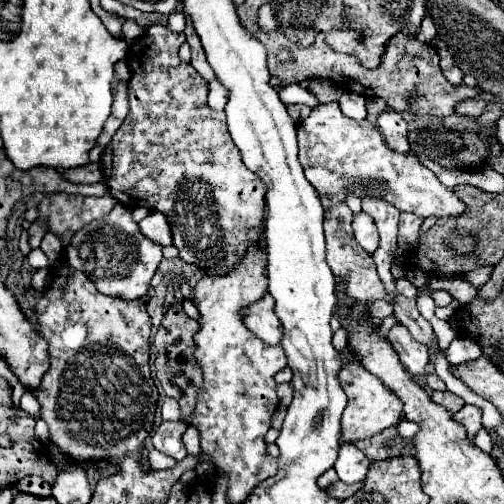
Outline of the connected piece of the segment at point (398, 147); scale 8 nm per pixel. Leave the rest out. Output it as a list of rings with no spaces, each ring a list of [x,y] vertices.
[[[385,110],[377,118],[377,126],[379,126],[381,134],[385,136],[387,146],[391,146],[391,150],[395,150],[399,154],[407,154],[409,152],[407,122],[405,122],[403,114],[393,112],[393,110]]]

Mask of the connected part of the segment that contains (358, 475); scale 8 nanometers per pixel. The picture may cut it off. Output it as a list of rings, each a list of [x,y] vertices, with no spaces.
[[[341,444],[333,470],[337,472],[341,482],[351,484],[351,482],[365,480],[369,472],[369,464],[371,462],[353,444]]]

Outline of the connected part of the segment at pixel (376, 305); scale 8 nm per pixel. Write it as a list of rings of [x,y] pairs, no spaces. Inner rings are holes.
[[[375,300],[375,302],[371,302],[371,306],[369,306],[369,314],[371,314],[373,318],[383,320],[383,318],[387,318],[387,316],[393,314],[393,308],[391,308],[391,304],[385,302],[385,300]]]

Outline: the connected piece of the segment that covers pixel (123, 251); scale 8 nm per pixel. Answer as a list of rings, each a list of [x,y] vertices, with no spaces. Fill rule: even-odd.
[[[119,202],[107,216],[89,222],[83,226],[83,230],[77,230],[71,242],[65,246],[63,254],[75,270],[87,274],[87,278],[95,282],[95,288],[101,294],[117,296],[123,300],[147,296],[149,282],[163,258],[161,248],[139,232],[139,226],[131,218],[131,210],[123,208]]]

